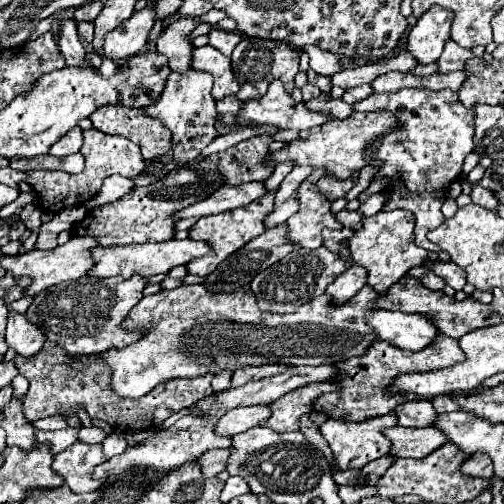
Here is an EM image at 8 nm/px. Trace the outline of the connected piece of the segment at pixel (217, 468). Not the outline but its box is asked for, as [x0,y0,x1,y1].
[195,448,231,478]

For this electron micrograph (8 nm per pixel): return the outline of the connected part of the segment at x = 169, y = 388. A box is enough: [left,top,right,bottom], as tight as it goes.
[13,346,213,432]

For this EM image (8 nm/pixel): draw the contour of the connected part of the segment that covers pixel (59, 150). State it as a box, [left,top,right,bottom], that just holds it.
[49,126,83,156]

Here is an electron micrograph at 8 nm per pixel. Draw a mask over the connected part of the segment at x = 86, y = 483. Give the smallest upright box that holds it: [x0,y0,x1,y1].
[51,442,107,494]

